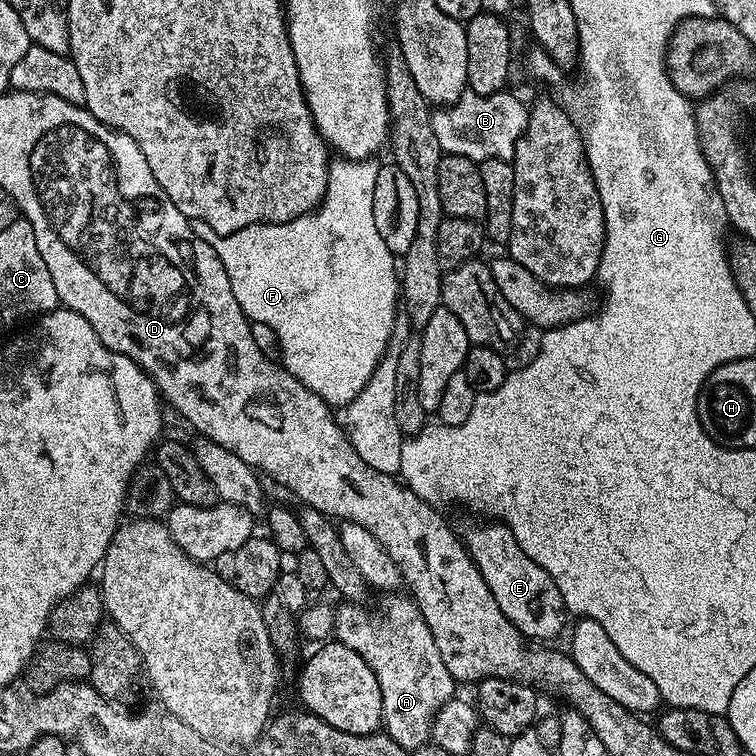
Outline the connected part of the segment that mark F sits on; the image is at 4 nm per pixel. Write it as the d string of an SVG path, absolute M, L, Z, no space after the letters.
M336 158L328 165L328 189L318 207L306 216L299 216L290 222L281 224L255 224L249 228L238 230L229 236L217 236L206 222L201 220L191 221L192 233L197 240L205 240L212 245L222 266L226 270L226 278L230 278L230 290L234 290L234 298L238 298L238 306L242 306L245 316L251 322L262 322L274 330L274 334L280 339L279 359L282 366L302 386L314 390L329 406L347 406L355 399L356 395L370 382L371 375L383 359L391 342L392 331L395 326L396 309L401 299L400 282L398 279L398 260L393 256L386 242L382 242L382 234L378 234L378 226L374 226L374 182L380 169L380 164L375 159L349 160Z

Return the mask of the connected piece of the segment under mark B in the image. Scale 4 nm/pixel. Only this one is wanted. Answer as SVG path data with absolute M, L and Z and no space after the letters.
M465 90L458 98L458 102L447 105L443 110L432 113L432 125L434 126L434 138L438 138L438 146L441 153L450 155L464 155L468 159L477 162L498 158L511 161L516 155L516 144L520 141L521 134L528 129L529 105L523 104L516 96L511 96L511 91L495 92L489 96L479 96L470 90Z

